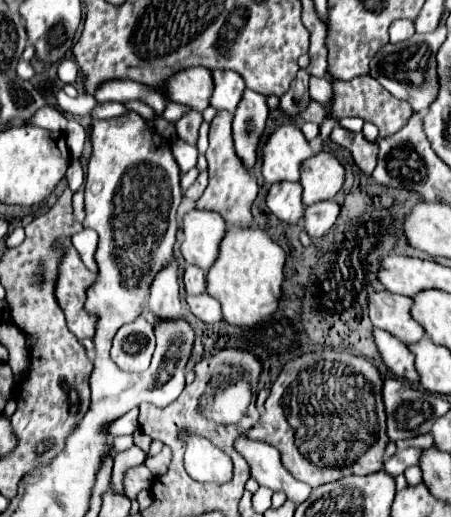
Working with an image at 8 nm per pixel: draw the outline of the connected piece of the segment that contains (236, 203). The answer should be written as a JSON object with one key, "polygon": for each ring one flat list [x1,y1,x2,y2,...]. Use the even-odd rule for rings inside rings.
{"polygon":[[218,111,216,117,210,123,210,147,206,151,208,159,208,173,210,181,202,197,196,201,196,209,206,209,206,211,216,211,220,213,230,227,256,227,254,217,252,217,252,203,258,195,258,185,256,177,246,171,246,167,238,161,234,153,234,143,232,143,232,113,230,111]]}

